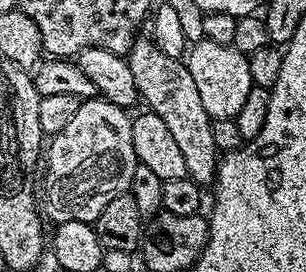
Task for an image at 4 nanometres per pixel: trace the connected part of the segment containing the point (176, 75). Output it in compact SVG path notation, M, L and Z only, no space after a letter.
M136 39L125 60L129 71L133 71L136 94L147 104L144 106L169 127L181 156L185 158L187 176L200 187L210 186L215 180L215 166L219 163L221 151L213 139L213 119L201 104L201 94L193 84L193 75L189 75L186 64L178 57L165 55L165 51L150 39Z

